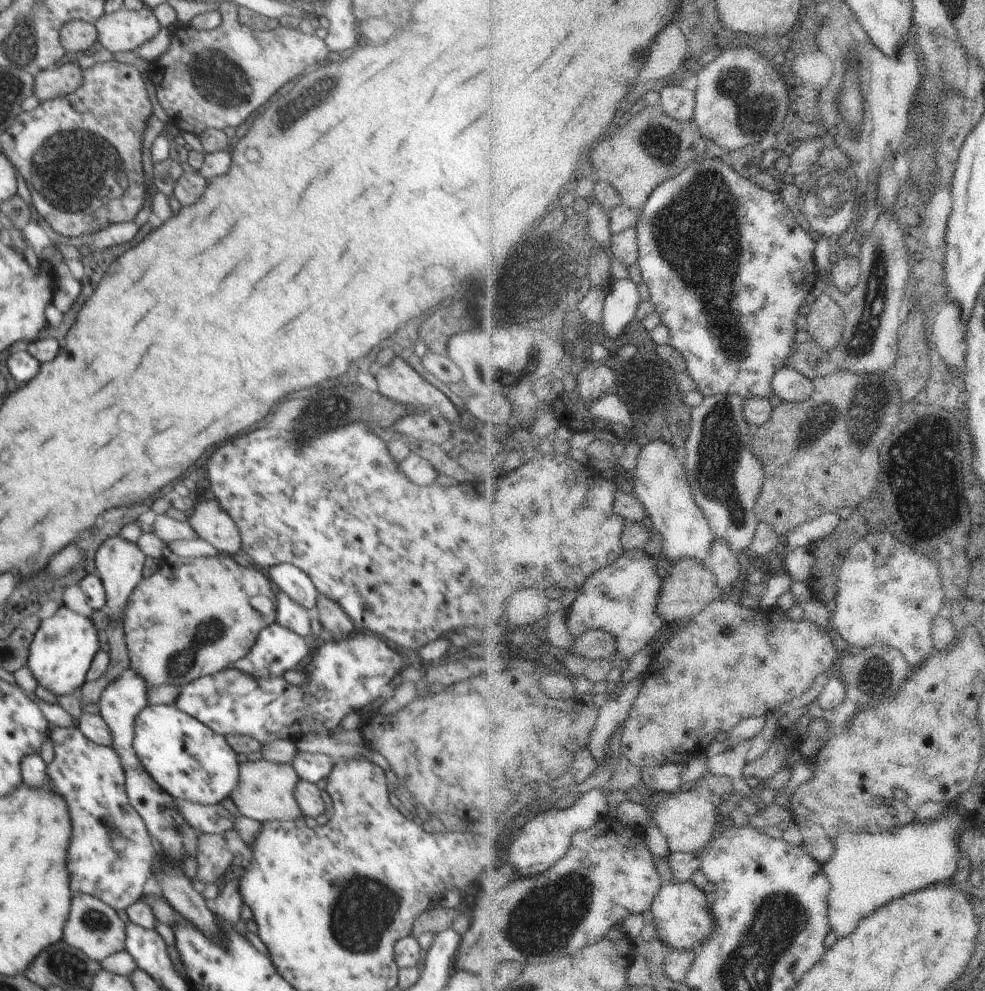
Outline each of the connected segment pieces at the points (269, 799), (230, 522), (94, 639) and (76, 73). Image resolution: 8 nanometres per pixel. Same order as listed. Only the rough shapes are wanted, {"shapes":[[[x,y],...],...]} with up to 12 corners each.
{"shapes":[[[266,759],[239,765],[231,799],[260,823],[295,821],[298,772]],[[198,497],[187,521],[199,539],[234,555],[241,534],[217,500]],[[61,603],[27,666],[54,696],[81,688],[99,649],[90,617]],[[68,57],[35,77],[39,101],[62,99],[84,84]]]}

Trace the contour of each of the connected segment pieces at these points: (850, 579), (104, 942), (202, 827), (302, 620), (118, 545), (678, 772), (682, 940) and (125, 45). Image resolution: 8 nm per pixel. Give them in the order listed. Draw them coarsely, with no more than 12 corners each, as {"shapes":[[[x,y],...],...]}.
{"shapes":[[[890,532],[848,554],[830,622],[852,646],[934,652],[944,596]],[[73,893],[66,944],[103,961],[126,949],[108,904]],[[174,798],[192,830],[224,834],[237,828],[236,816],[221,804]],[[278,591],[276,623],[300,636],[311,634],[313,614]],[[120,534],[95,553],[106,612],[120,622],[146,554]],[[688,764],[642,769],[642,783],[656,792],[679,793]],[[694,881],[660,890],[652,920],[672,950],[698,950],[720,928]],[[122,8],[95,24],[98,45],[134,52],[163,27],[153,10]]]}

